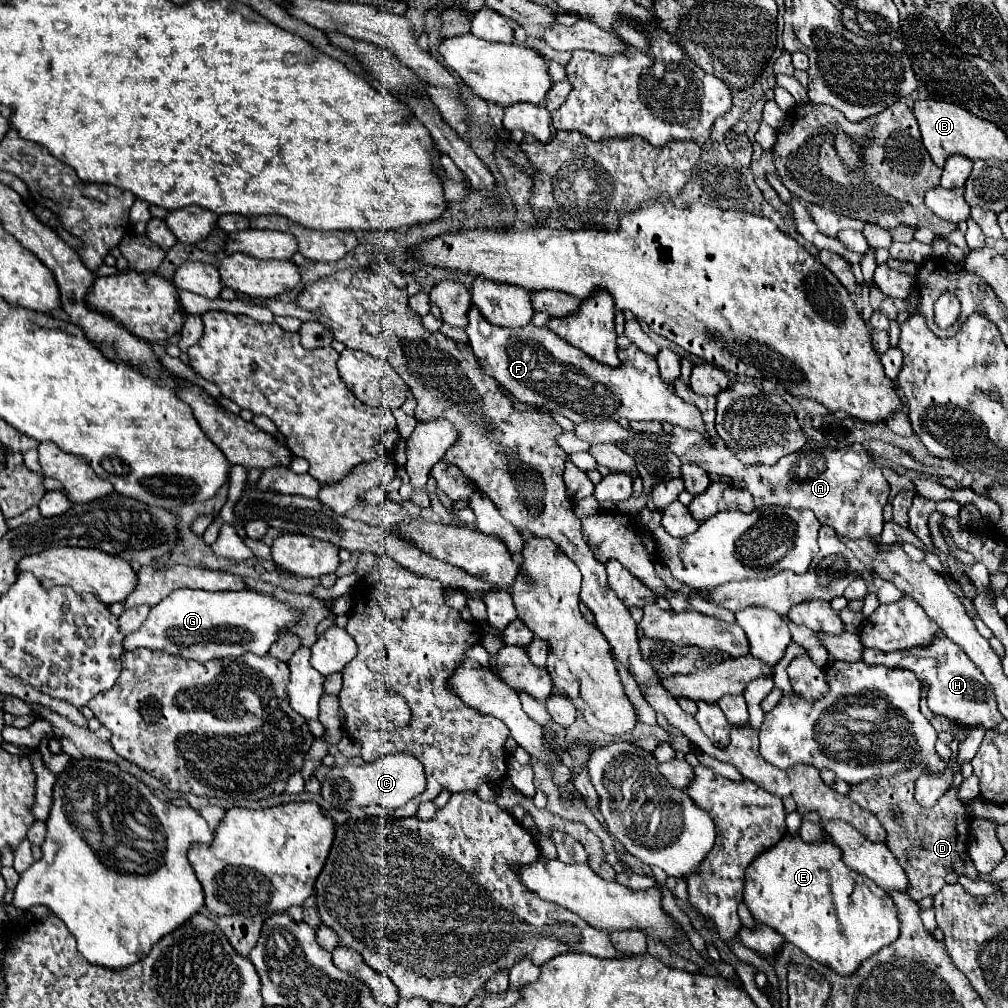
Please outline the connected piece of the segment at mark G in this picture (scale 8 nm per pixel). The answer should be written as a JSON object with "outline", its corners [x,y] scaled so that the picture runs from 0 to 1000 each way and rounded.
{"outline":[[[176,584],[156,602],[150,602],[150,608],[140,624],[130,628],[128,636],[124,636],[124,644],[130,646],[136,642],[146,642],[195,656],[237,652],[245,646],[263,650],[269,638],[275,634],[275,626],[287,624],[295,614],[297,608],[293,604],[251,584],[213,588],[197,584]]]}

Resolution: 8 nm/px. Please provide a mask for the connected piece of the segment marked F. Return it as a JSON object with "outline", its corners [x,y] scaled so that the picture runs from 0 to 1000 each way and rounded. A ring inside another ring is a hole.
{"outline":[[[469,305],[463,316],[465,322],[461,328],[465,342],[479,370],[497,380],[517,400],[539,408],[553,408],[568,420],[594,416],[612,418],[620,414],[624,418],[664,418],[666,422],[699,430],[693,406],[676,398],[668,390],[668,382],[656,378],[650,354],[636,350],[630,342],[614,348],[614,364],[600,364],[561,340],[543,324],[491,324]],[[549,376],[553,376],[553,384],[549,384]]]}

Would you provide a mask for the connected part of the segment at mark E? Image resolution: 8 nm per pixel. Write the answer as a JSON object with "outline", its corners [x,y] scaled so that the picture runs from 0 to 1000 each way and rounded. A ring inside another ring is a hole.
{"outline":[[[793,828],[777,830],[763,846],[751,850],[747,860],[741,862],[737,894],[751,916],[767,920],[779,930],[779,934],[791,938],[799,947],[811,955],[830,963],[832,967],[844,967],[850,959],[872,941],[884,938],[892,930],[894,914],[890,900],[876,882],[870,882],[866,874],[854,870],[850,864],[836,856],[834,842],[824,834],[799,836]]]}

